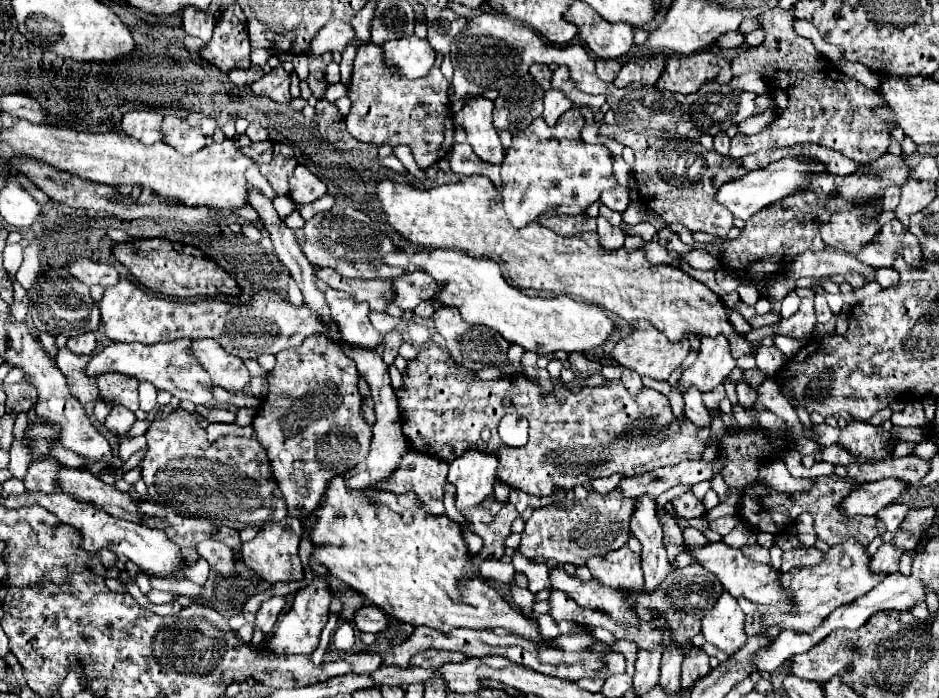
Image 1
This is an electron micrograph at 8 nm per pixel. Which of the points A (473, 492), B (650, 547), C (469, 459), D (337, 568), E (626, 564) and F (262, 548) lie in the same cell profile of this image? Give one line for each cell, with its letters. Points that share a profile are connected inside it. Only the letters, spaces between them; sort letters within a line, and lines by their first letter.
A C
B
D
E
F

